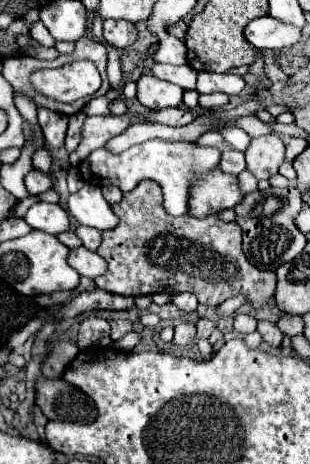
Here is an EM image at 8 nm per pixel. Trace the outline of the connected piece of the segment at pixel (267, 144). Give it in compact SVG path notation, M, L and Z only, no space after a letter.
M266 134L252 138L246 154L246 170L258 180L278 174L280 164L284 162L284 142L278 134Z

